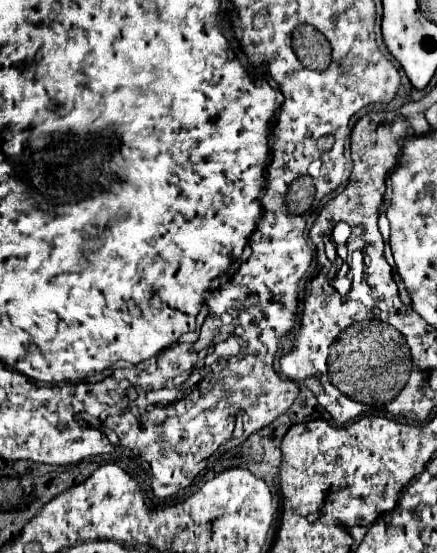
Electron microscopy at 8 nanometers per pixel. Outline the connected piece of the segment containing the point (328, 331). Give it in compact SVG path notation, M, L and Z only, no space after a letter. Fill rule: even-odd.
M356 250L351 255L350 272L352 275L352 288L348 299L339 296L333 286L331 280L335 276L335 266L331 268L323 268L319 272L319 276L323 274L323 278L313 278L311 282L311 292L305 296L305 304L303 304L303 312L301 312L301 322L299 322L299 332L295 336L295 344L293 350L281 356L281 372L295 382L303 382L309 390L313 390L313 394L317 396L319 404L331 414L333 422L337 424L345 424L353 418L357 418L357 402L353 402L349 396L345 396L341 390L337 390L331 380L329 380L329 370L327 370L327 356L329 356L329 346L333 344L333 340L337 338L337 334L341 330L345 330L349 324L367 320L367 318L375 318L373 308L377 306L377 292L371 290L369 282L365 282L365 260L363 260L363 252Z

